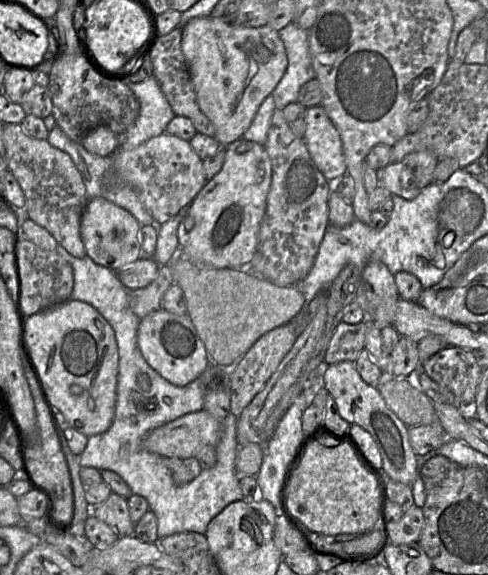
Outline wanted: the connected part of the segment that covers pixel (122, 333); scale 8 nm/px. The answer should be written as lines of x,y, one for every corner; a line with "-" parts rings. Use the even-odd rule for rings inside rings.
59,243
56,252
73,269
74,287
71,299
89,303
109,322
115,332
119,352
114,420
107,431
88,438
86,448
79,456
81,467
114,471
128,484
134,495
144,497
149,503
149,509
156,516
158,539
181,532
205,534
210,521
227,505
246,499
236,471
239,450
236,438
237,415
230,411
221,421
220,438
215,446
215,466
202,470
185,485
176,485
173,472
164,458
146,450
143,440
152,429
185,414
204,409
200,379
197,378
186,386
175,386
147,363
137,343
140,318
131,310
128,289
121,283
116,271
96,264
88,255
83,258
74,257

